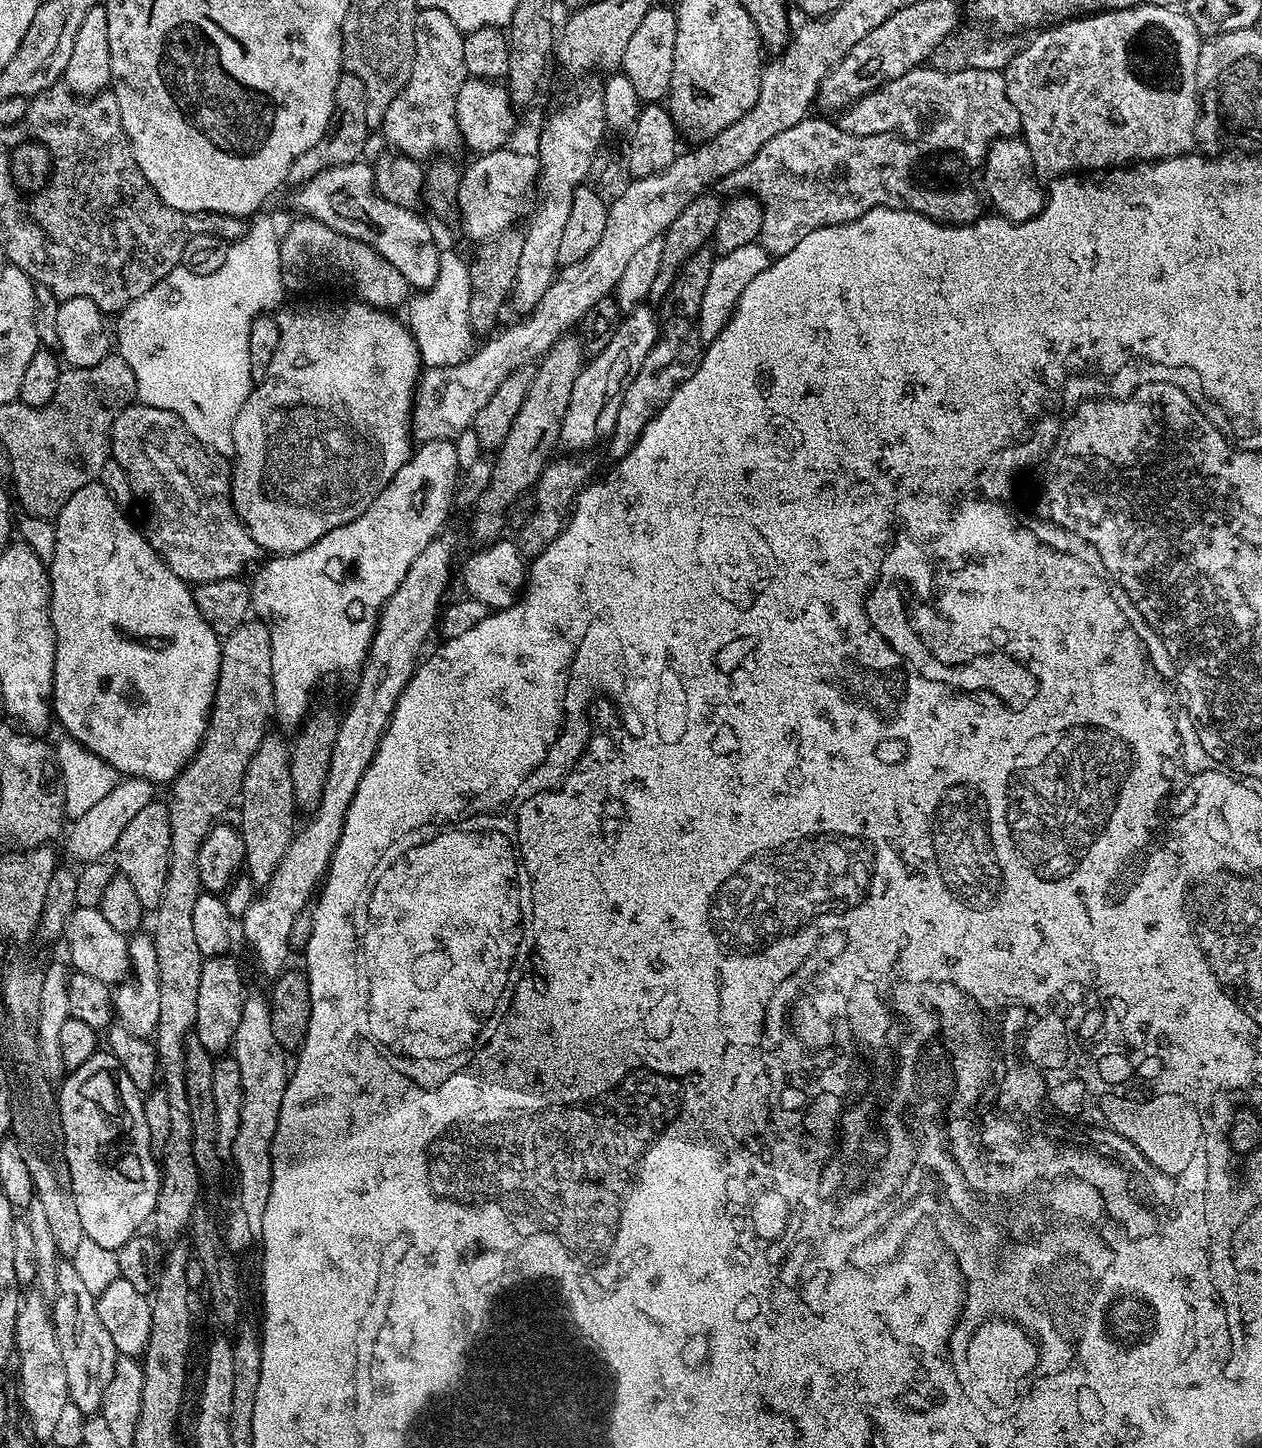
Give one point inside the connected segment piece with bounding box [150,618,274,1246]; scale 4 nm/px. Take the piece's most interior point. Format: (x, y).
(244, 700)

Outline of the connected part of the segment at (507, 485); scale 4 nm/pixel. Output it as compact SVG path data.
M565 334L535 365L534 382L526 393L526 402L510 426L510 434L501 442L493 459L493 477L474 507L472 536L480 542L495 542L505 535L508 508L520 495L535 489L542 470L553 459L560 444L566 406L570 406L570 390L586 363L584 345L576 334Z

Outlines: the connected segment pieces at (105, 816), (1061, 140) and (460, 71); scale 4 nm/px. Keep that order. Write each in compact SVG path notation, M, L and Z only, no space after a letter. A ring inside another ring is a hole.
M130 776L117 782L114 790L110 790L110 794L106 794L106 798L102 798L91 810L86 810L86 814L75 817L71 821L70 827L66 832L68 841L64 844L69 858L72 860L80 860L79 863L81 865L86 865L93 860L107 857L115 849L118 838L122 838L122 830L126 830L127 824L130 823L130 818L134 818L134 814L138 814L138 810L150 806L157 799L156 788L157 785L153 781L143 780L140 776Z
M1154 5L1152 7L1136 7L1128 9L1118 9L1120 16L1108 16L1103 12L1093 12L1091 14L1081 15L1079 18L1068 18L1063 22L1053 23L1051 26L1045 27L1043 30L1037 31L1036 36L1028 45L1021 47L1012 61L1003 69L1004 81L1006 82L1006 94L1010 98L1010 102L1014 106L1014 110L1018 110L1020 115L1020 132L1022 133L1022 139L1026 147L1030 150L1030 158L1034 158L1034 166L1036 167L1037 173L1045 174L1049 172L1049 177L1055 178L1063 176L1065 174L1080 174L1085 170L1084 168L1104 168L1100 170L1108 170L1116 164L1119 160L1132 160L1128 162L1151 162L1154 160L1165 160L1171 156L1179 156L1183 152L1189 152L1190 149L1195 148L1197 144L1196 138L1196 124L1200 120L1200 98L1196 95L1196 75L1198 74L1198 54L1202 47L1202 37L1200 31L1194 26L1192 19L1188 17L1187 12L1184 11L1183 7L1177 6L1172 7L1170 5Z
M420 8L416 14L416 25L414 26L414 66L410 70L410 78L406 86L390 102L390 110L386 110L382 133L389 140L391 147L397 152L413 156L415 160L421 162L435 157L437 154L451 153L451 148L460 148L462 141L460 139L460 128L456 125L456 99L458 90L464 84L469 75L466 64L463 61L463 44L465 33L460 31L454 22L442 10L433 8Z

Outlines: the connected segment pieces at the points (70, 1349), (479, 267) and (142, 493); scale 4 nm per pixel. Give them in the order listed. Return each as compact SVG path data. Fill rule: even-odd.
M59 1261L57 1272L58 1288L51 1310L55 1333L58 1334L58 1346L61 1347L62 1363L65 1364L69 1403L74 1410L76 1408L84 1413L84 1416L95 1415L104 1403L105 1390L113 1378L120 1353L98 1315L97 1295L87 1289L72 1262Z
M513 226L492 239L483 241L476 257L468 264L470 278L470 326L477 337L489 335L500 323L500 307L509 303L518 274L518 258L522 258L523 231ZM498 323L498 324L496 324ZM492 328L492 329L491 329Z
M129 404L116 415L116 421L112 423L110 456L118 462L118 466L122 466L122 470L128 472L133 497L144 503L144 512L148 515L148 541L170 566L170 570L178 574L178 578L192 586L218 582L231 576L240 578L248 567L251 569L261 559L262 550L258 542L254 542L232 505L232 464L229 457L198 442L178 414L170 414L170 410L158 410L149 404Z

